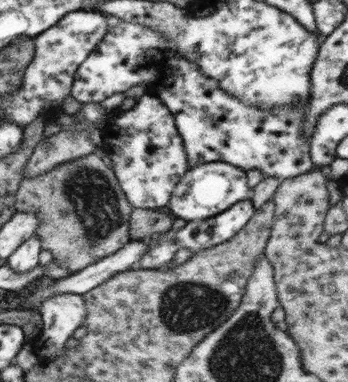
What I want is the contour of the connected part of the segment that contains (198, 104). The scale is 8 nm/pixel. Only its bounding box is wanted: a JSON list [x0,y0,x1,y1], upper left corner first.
[70,19,315,180]

